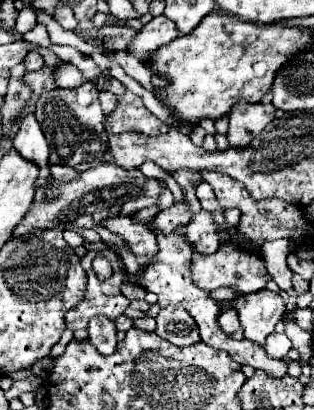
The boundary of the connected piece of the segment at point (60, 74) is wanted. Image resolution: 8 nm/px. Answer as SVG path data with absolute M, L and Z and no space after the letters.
M63 65L63 67L55 69L53 81L55 81L55 85L61 87L61 89L73 89L73 87L77 87L79 83L85 83L87 79L77 71L77 67L73 67L73 65Z

